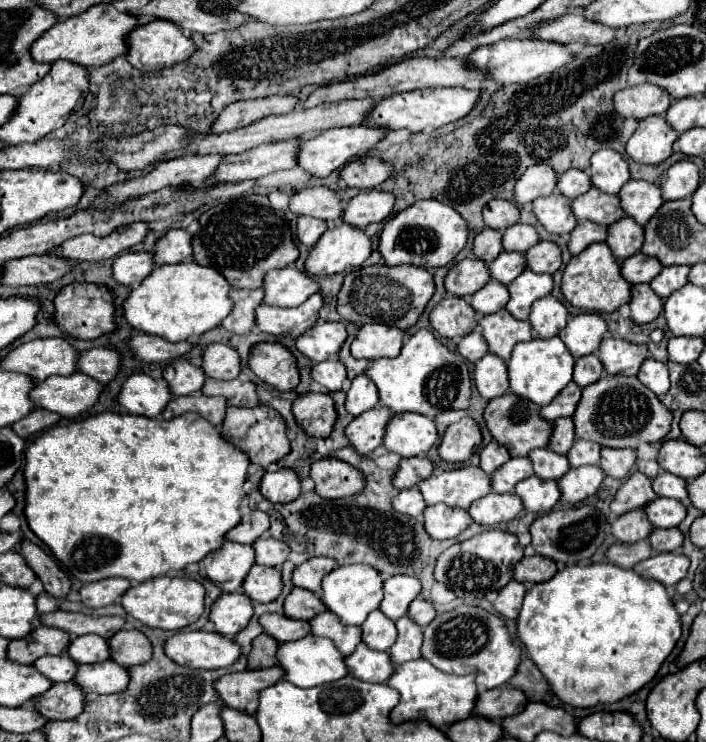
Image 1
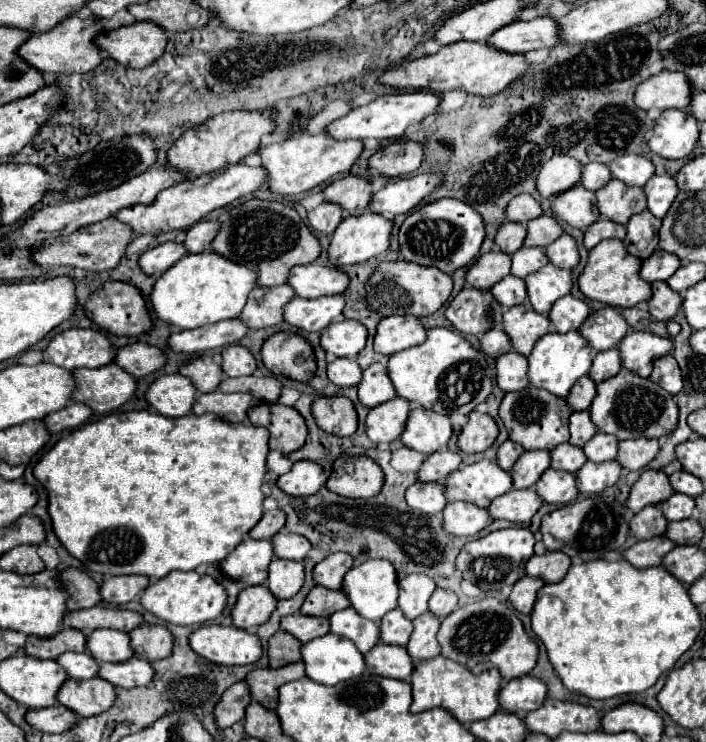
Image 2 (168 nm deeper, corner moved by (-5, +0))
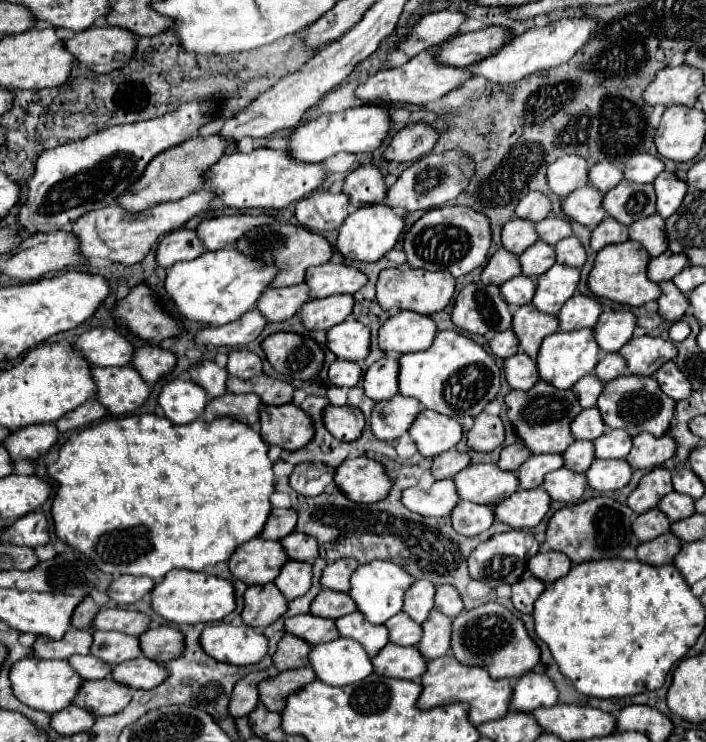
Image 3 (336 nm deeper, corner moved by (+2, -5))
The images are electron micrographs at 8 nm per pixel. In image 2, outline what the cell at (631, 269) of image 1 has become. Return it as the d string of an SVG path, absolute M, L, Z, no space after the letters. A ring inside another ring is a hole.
M656 250L650 258L642 262L640 276L646 282L656 282L656 280L668 280L676 270L680 268L680 258L672 256L664 250Z

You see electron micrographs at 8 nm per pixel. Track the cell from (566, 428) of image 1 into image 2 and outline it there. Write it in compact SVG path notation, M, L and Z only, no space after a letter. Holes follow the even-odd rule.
M582 410L582 412L574 412L570 416L570 442L576 446L584 446L594 434L596 434L596 424L590 420L590 412Z

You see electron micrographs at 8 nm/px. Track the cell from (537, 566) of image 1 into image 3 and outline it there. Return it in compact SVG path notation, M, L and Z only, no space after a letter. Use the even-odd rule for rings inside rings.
M547 551L547 553L537 553L535 557L529 559L529 571L545 581L545 583L551 583L551 581L557 581L559 577L567 575L571 569L571 561L569 557L565 557L563 553L557 553L557 551Z

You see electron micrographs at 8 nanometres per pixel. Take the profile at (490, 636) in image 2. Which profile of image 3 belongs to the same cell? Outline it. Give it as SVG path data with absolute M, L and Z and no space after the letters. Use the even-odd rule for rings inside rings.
M485 603L463 611L453 619L451 653L463 665L477 665L489 671L493 679L517 679L529 673L539 661L539 647L527 635L523 621L499 603Z

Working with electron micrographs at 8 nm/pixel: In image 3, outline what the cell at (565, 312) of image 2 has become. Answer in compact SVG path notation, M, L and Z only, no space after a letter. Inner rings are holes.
M573 295L557 315L561 331L575 331L583 327L593 327L601 315L601 303L587 295Z

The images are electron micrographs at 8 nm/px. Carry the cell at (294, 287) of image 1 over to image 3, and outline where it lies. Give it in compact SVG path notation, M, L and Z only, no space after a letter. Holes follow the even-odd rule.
M325 263L321 267L309 269L305 283L309 285L311 299L323 299L343 291L359 291L367 283L367 277L353 267Z

